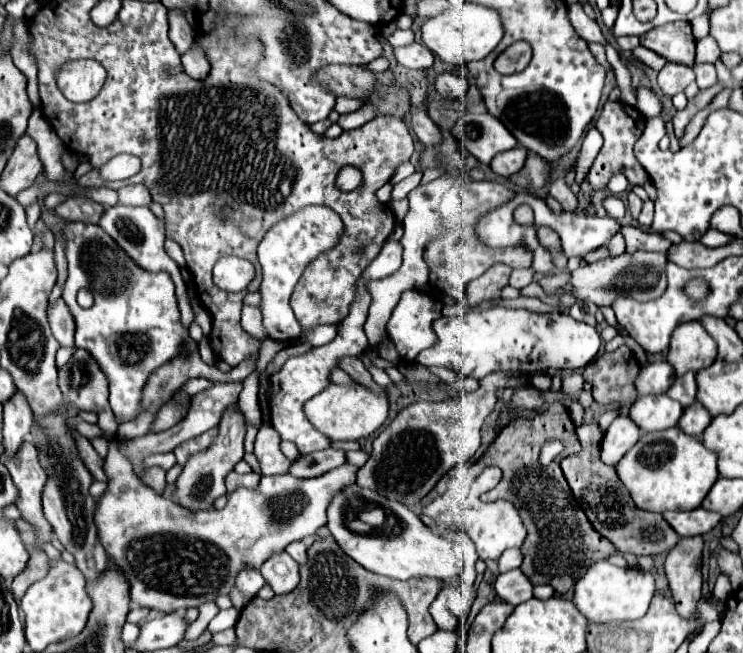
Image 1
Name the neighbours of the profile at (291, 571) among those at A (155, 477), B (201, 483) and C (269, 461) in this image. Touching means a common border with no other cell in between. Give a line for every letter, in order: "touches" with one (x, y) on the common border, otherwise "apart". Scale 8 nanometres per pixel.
A: apart
B: apart
C: apart

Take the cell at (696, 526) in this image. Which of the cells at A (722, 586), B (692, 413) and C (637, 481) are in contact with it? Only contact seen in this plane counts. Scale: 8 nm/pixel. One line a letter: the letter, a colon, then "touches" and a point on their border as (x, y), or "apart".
A: apart
B: apart
C: touches (682, 509)

